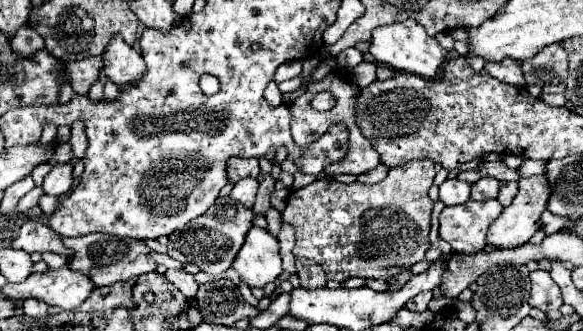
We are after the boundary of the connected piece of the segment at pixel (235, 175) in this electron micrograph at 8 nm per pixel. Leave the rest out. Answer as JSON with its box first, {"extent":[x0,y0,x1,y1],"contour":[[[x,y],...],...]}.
{"extent":[227,157,259,183],"contour":[[[231,157],[227,161],[227,181],[237,183],[245,177],[259,177],[259,159]]]}

